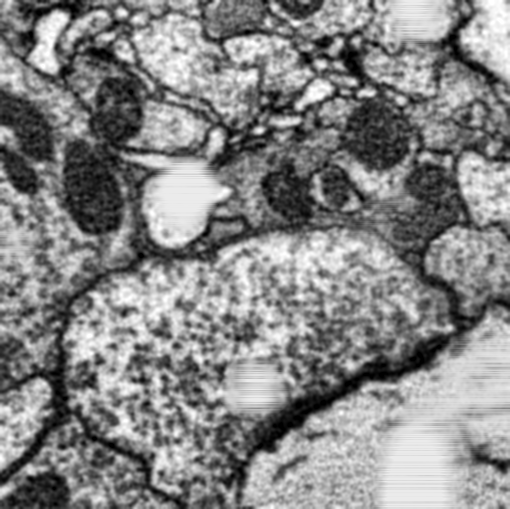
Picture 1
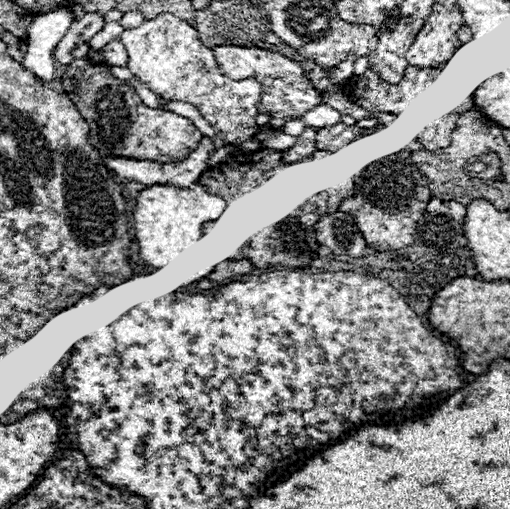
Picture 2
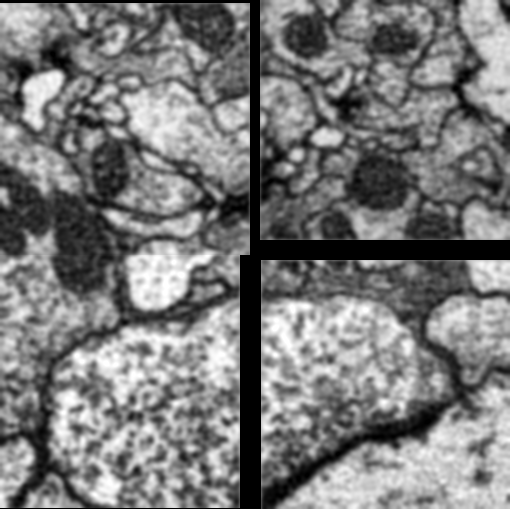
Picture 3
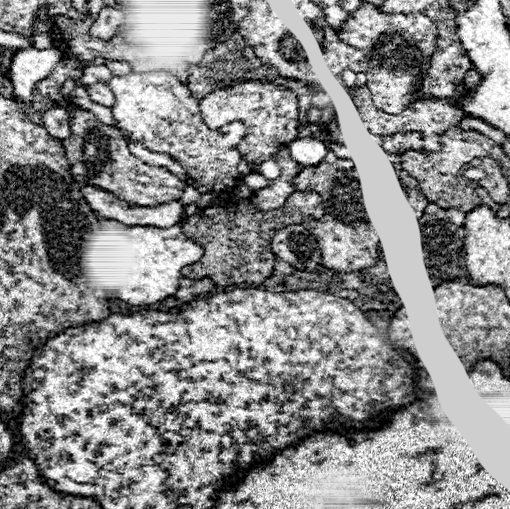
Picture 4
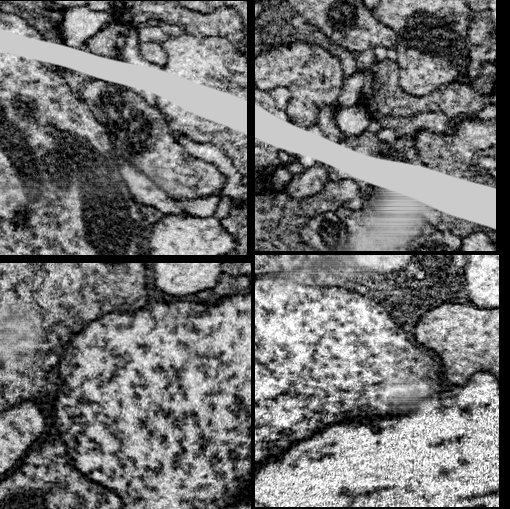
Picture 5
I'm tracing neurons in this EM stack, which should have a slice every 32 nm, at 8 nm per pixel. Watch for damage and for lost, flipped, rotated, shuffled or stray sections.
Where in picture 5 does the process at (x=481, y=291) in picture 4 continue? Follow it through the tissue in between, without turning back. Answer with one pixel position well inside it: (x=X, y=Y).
(x=474, y=341)

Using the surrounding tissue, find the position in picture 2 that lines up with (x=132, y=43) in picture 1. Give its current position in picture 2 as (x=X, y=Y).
(x=124, y=45)

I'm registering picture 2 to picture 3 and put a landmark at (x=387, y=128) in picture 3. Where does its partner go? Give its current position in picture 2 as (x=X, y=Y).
(x=385, y=109)

